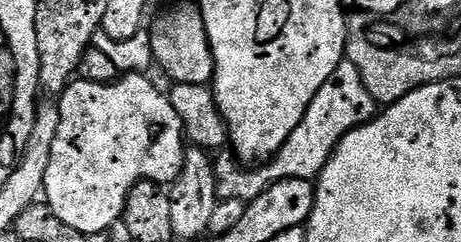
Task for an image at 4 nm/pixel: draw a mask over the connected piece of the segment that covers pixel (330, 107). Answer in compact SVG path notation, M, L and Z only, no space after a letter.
M347 60L338 63L338 67L334 67L334 75L330 75L330 79L322 83L322 91L318 91L318 95L314 95L314 99L306 107L306 115L302 115L302 123L298 123L298 127L290 131L290 139L282 143L282 147L275 155L269 157L259 167L245 167L228 151L221 152L215 158L217 198L220 201L244 202L244 193L256 193L260 196L268 186L282 179L315 182L328 160L334 155L340 140L350 131L372 120L377 112L378 103L370 95L370 91L366 91L366 83L362 83L362 75L358 75L358 67L354 67L354 63Z

